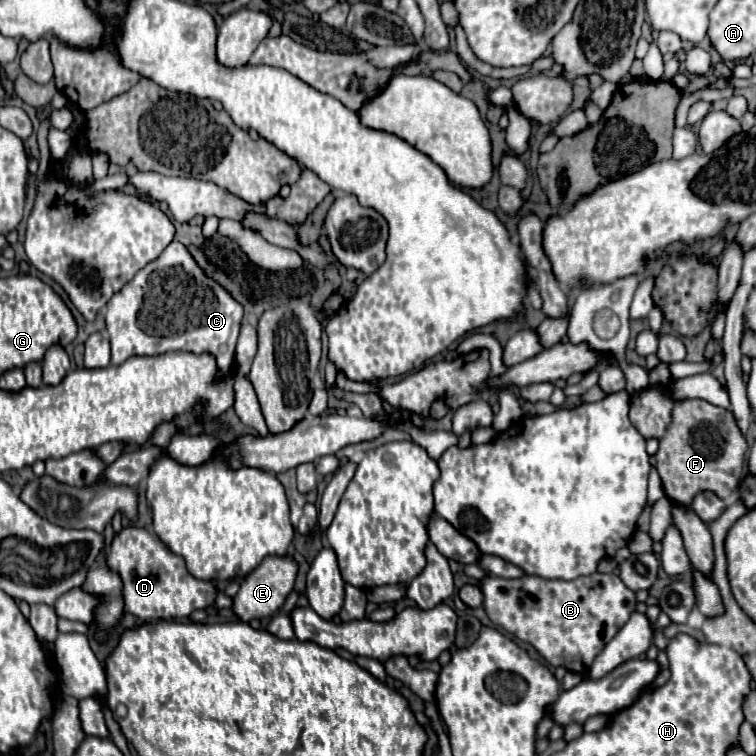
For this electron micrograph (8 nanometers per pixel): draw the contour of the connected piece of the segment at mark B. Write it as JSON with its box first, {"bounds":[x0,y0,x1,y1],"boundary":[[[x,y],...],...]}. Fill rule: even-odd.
{"bounds":[480,574,636,674],"boundary":[[[600,574],[582,576],[576,580],[544,580],[538,576],[522,576],[516,580],[486,576],[480,580],[480,590],[484,594],[484,610],[492,624],[504,628],[508,634],[516,636],[522,642],[528,642],[544,660],[554,668],[564,666],[570,672],[586,674],[594,658],[604,650],[604,646],[618,634],[618,630],[628,622],[630,614],[636,608],[636,594],[624,586],[618,574]]]}

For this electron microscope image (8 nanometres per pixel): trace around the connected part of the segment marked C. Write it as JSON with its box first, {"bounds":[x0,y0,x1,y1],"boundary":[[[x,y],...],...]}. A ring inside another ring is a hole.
{"bounds":[106,240,242,378],"boundary":[[[172,240],[154,262],[148,262],[106,304],[106,330],[110,334],[112,364],[122,364],[130,356],[208,352],[218,364],[216,378],[226,378],[234,368],[242,316],[242,304],[198,266],[182,242]]]}

